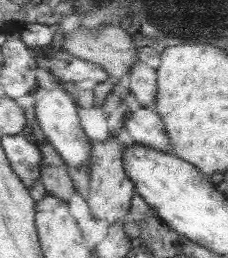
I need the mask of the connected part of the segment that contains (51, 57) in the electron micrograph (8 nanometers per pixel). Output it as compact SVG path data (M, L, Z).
M47 45L33 50L36 67L47 70L61 84L76 84L83 79L101 83L109 76L104 69L101 69L101 66L77 59L58 47L51 48Z

